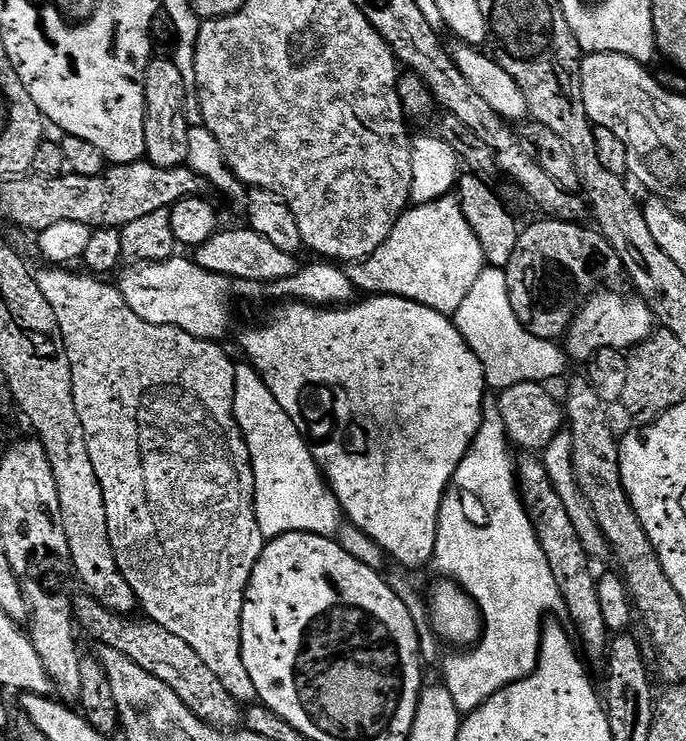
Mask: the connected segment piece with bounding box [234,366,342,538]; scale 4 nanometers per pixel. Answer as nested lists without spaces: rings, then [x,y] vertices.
[[[251,366],[236,370],[234,418],[244,436],[254,470],[254,502],[262,534],[275,538],[291,532],[309,532],[335,537],[342,527],[340,504],[314,462],[298,426],[290,422],[290,414],[278,406],[278,398],[270,394],[266,382],[262,382]]]

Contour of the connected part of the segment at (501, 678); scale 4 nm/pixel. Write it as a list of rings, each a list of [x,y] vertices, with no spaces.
[[[481,431],[473,438],[468,453],[453,474],[440,507],[436,531],[434,568],[441,572],[441,577],[460,585],[480,608],[482,621],[482,635],[477,644],[467,650],[453,651],[456,652],[453,656],[445,655],[442,660],[442,683],[450,690],[454,706],[458,706],[461,714],[478,710],[478,706],[494,694],[533,672],[540,657],[540,636],[544,633],[546,617],[552,614],[547,612],[554,611],[556,604],[558,608],[561,603],[554,570],[550,570],[550,562],[546,562],[546,554],[542,554],[534,526],[520,500],[513,449],[508,447],[502,454],[486,454],[486,436],[487,433]]]

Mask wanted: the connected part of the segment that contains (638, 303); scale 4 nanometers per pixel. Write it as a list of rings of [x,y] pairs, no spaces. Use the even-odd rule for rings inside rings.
[[[601,290],[591,296],[572,319],[566,333],[566,352],[569,357],[588,362],[602,348],[631,350],[654,331],[654,317],[650,306],[639,295],[624,297],[620,292]]]

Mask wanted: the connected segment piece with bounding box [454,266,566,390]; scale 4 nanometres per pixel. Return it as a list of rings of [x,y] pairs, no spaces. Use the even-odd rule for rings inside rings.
[[[485,267],[478,282],[470,286],[466,302],[458,306],[454,323],[470,350],[478,354],[478,362],[482,362],[484,371],[484,383],[489,389],[513,388],[522,382],[544,384],[564,372],[565,349],[553,341],[530,334],[530,330],[518,322],[518,314],[514,314],[514,306],[510,306],[508,273],[503,268]]]

